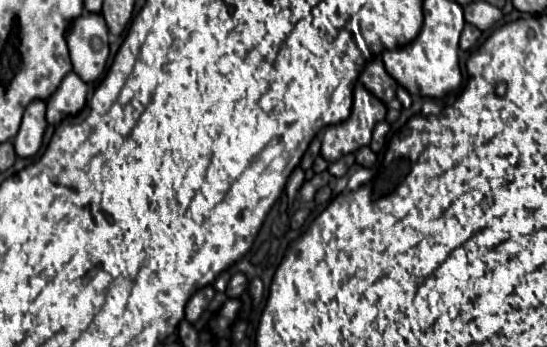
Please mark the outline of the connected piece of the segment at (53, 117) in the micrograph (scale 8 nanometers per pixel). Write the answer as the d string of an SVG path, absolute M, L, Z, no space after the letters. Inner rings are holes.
M74 72L66 74L58 90L46 102L48 124L60 124L66 116L76 116L86 104L88 84L82 82Z

